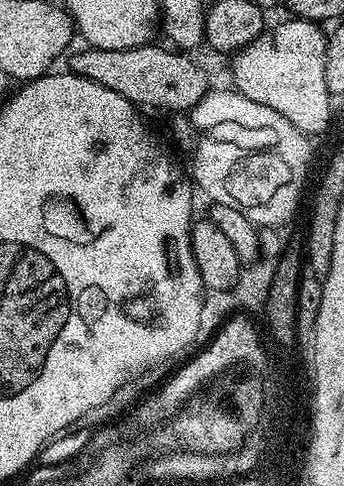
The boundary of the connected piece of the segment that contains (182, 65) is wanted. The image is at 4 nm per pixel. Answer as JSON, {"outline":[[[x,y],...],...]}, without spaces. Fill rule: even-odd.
{"outline":[[[156,44],[125,50],[83,48],[69,60],[67,69],[86,80],[94,80],[94,84],[110,88],[110,92],[118,92],[118,96],[126,96],[126,100],[133,102],[137,108],[153,106],[156,110],[191,111],[210,89],[203,68],[198,63],[191,62],[187,53],[177,52],[172,48],[163,50],[160,46],[152,45]]]}

